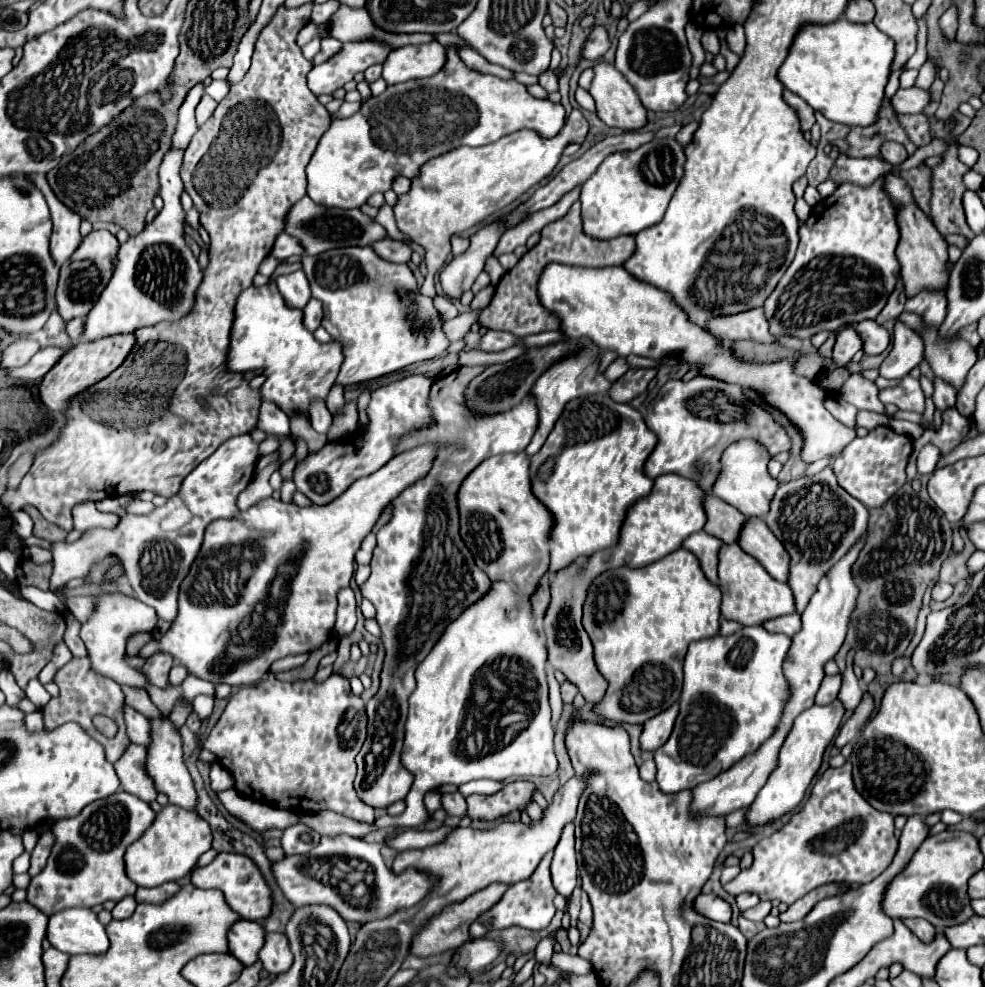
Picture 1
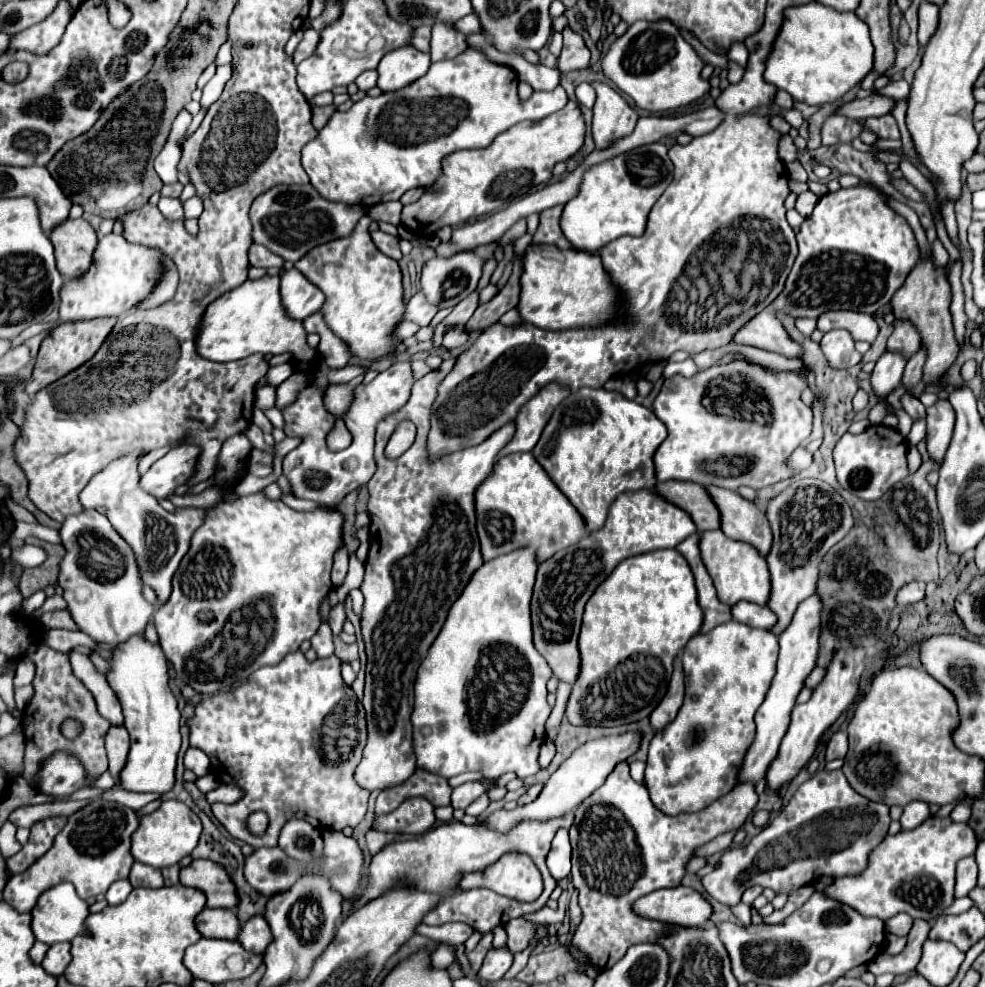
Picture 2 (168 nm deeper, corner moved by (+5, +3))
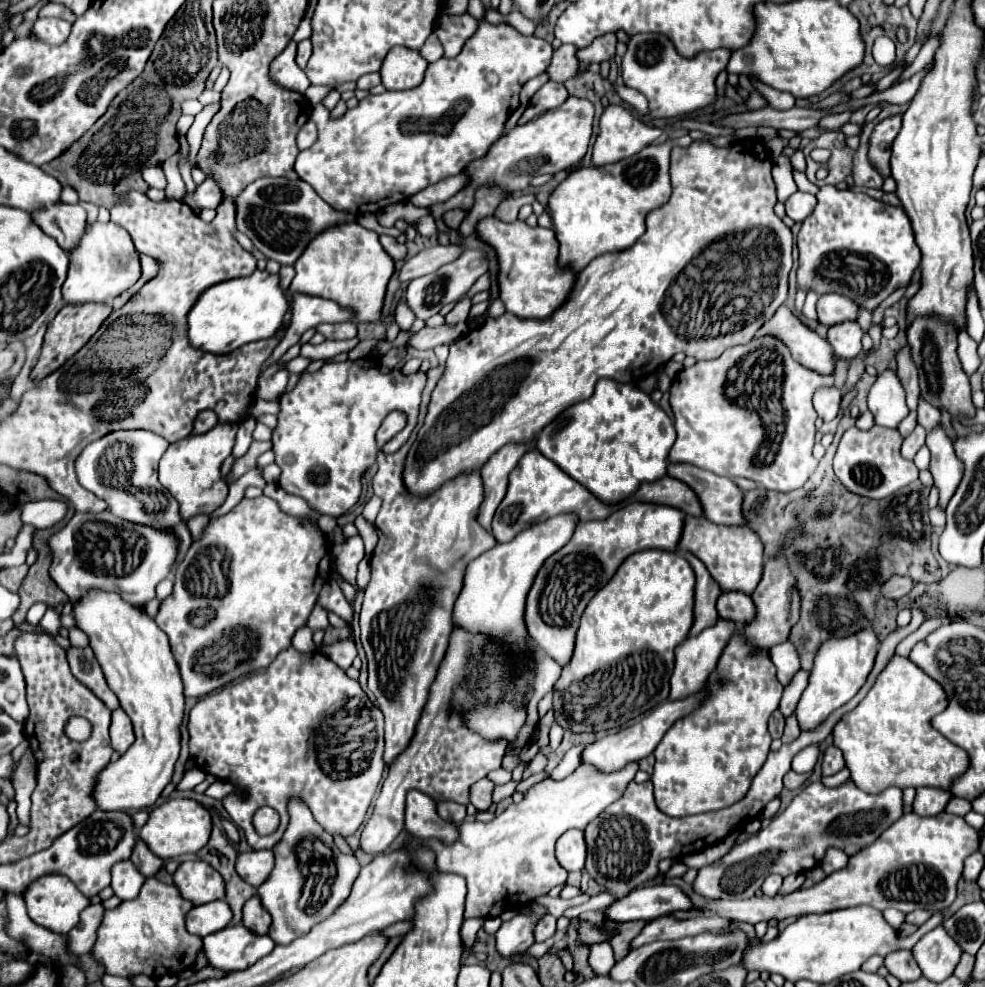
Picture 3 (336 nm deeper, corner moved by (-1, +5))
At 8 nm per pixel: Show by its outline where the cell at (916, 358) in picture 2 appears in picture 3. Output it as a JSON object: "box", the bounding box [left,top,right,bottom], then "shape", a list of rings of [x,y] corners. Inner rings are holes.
{"box":[918,399,940,433],"shape":[[[920,399],[920,405],[918,405],[918,423],[926,429],[926,433],[934,431],[940,425],[940,411],[936,407],[930,407],[930,403],[926,403],[924,399]]]}

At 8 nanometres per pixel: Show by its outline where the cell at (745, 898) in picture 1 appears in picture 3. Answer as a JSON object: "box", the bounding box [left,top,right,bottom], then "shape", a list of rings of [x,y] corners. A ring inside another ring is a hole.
{"box":[762,875,784,895],"shape":[[[770,875],[770,877],[766,877],[766,881],[762,885],[762,891],[766,895],[776,895],[778,889],[780,889],[780,885],[782,885],[782,879],[784,879],[782,875]]]}

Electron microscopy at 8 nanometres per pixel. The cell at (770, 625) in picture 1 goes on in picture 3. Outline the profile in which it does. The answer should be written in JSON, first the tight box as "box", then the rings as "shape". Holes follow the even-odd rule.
{"box":[716,591,754,625],"shape":[[[722,591],[716,601],[718,615],[724,619],[732,619],[738,625],[746,623],[754,617],[754,603],[748,595],[740,591]]]}

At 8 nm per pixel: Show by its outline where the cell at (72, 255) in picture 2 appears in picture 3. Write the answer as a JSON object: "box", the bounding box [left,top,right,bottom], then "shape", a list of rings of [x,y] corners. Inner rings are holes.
{"box":[30,203,86,249],"shape":[[[54,203],[50,207],[40,207],[30,211],[34,223],[62,249],[72,249],[82,231],[86,229],[86,211],[80,205]]]}

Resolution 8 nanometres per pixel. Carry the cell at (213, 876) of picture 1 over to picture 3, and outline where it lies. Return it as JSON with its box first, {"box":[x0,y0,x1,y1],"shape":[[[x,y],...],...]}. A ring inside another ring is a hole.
{"box":[174,861,224,905],"shape":[[[184,861],[174,873],[174,885],[184,899],[190,899],[194,905],[222,899],[224,883],[222,875],[214,871],[208,863],[202,861]]]}

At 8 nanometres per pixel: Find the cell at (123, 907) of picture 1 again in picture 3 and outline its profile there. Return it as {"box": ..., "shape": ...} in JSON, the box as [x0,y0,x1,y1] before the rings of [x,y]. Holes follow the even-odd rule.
{"box":[112,859,146,901],"shape":[[[130,859],[126,861],[118,861],[112,867],[112,889],[114,895],[118,895],[122,901],[126,899],[134,899],[140,893],[140,887],[144,885],[146,877],[134,867],[134,863]]]}

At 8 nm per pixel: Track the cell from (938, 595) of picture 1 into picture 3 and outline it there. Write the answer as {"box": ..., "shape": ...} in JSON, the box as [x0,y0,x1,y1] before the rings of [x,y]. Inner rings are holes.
{"box":[880,575,912,599],"shape":[[[892,575],[888,581],[882,583],[880,587],[880,595],[888,597],[888,599],[902,599],[904,595],[908,595],[912,591],[912,579],[908,577],[900,577],[900,575]]]}

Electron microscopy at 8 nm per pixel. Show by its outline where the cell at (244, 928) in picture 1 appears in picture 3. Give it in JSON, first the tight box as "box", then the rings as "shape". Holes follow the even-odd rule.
{"box":[186,899,230,937],"shape":[[[222,899],[204,905],[194,905],[186,913],[186,929],[188,933],[198,937],[206,937],[228,925],[230,925],[230,907],[226,907],[226,901]]]}

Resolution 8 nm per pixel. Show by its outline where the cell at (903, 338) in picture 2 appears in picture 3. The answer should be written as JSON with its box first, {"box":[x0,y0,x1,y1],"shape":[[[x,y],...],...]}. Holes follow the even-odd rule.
{"box":[898,347,920,411],"shape":[[[904,347],[900,353],[898,353],[898,377],[900,377],[900,383],[906,391],[906,403],[908,403],[908,409],[910,411],[916,411],[918,409],[918,397],[920,397],[920,389],[918,389],[918,369],[914,369],[914,363],[910,363],[910,351],[908,347]]]}

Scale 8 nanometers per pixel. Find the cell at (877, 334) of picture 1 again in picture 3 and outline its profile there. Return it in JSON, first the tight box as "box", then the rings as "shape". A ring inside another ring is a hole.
{"box":[816,293,858,327],"shape":[[[824,293],[818,297],[816,313],[818,313],[818,321],[830,327],[846,319],[856,319],[858,305],[840,293]]]}

